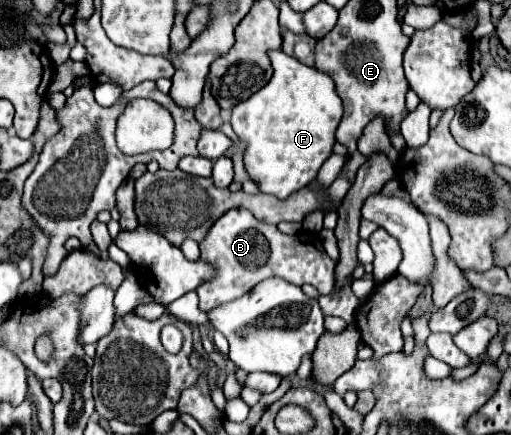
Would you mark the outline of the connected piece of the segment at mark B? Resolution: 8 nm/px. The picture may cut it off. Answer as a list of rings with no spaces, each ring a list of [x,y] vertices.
[[[231,209],[215,221],[207,237],[199,243],[201,261],[215,267],[215,277],[195,289],[199,295],[199,309],[209,311],[225,301],[237,299],[251,291],[267,277],[283,277],[293,285],[313,285],[321,295],[335,285],[337,263],[325,253],[317,235],[285,235],[277,225],[257,221],[247,209]]]

